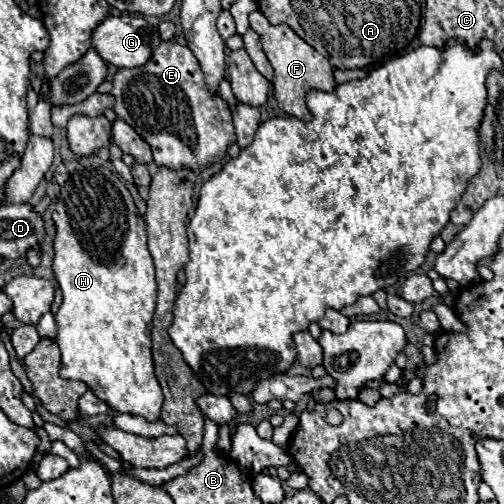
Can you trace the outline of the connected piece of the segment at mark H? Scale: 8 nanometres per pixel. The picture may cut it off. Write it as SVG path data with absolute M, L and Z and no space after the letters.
M101 159L83 165L71 175L67 185L61 187L53 221L57 227L53 243L53 273L63 291L63 303L55 313L59 327L55 341L61 349L59 375L63 379L85 383L95 397L105 401L109 409L117 413L131 413L141 415L147 421L157 421L161 415L163 393L151 357L151 321L157 297L155 269L147 251L145 221L137 213L121 175Z

